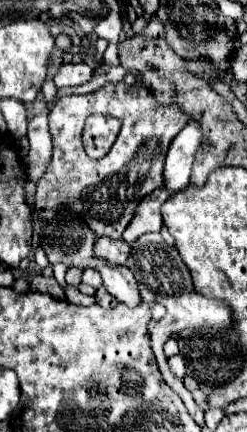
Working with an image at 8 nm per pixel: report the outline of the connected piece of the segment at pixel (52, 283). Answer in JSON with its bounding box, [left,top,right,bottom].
[30,275,66,301]

